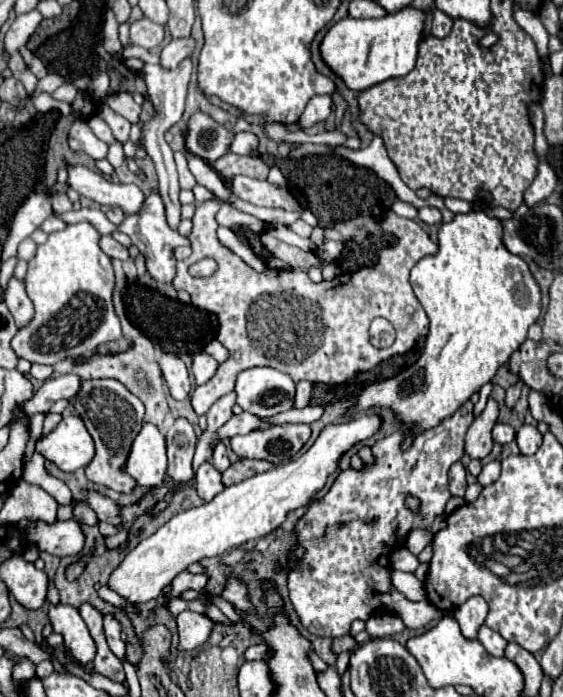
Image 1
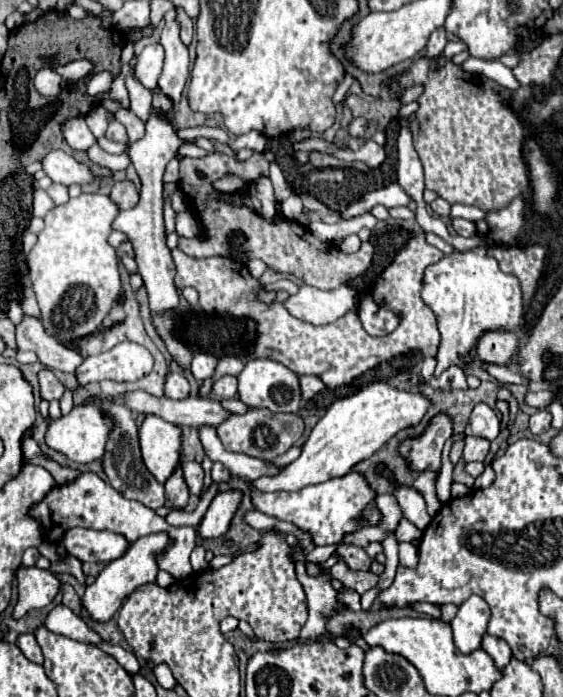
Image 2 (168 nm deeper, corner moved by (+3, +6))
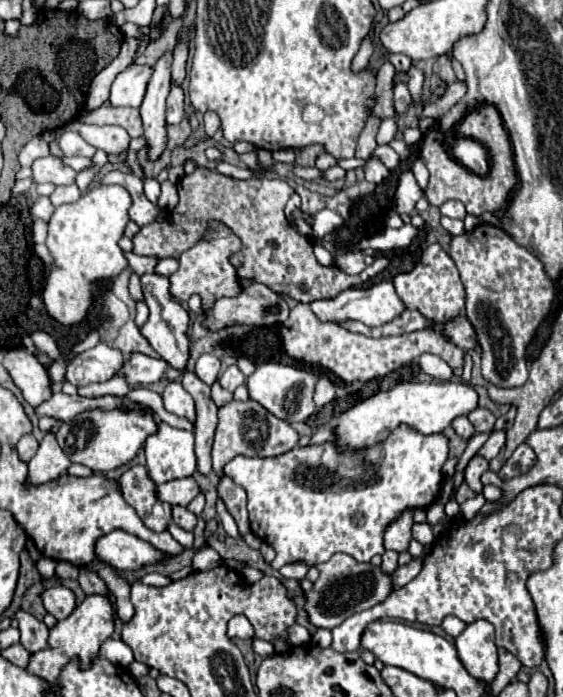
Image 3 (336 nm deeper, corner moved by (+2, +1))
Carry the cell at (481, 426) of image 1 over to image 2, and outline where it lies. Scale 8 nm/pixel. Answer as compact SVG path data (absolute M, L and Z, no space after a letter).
M465 437L465 449L463 449L463 459L469 461L485 461L489 453L489 441L481 437Z

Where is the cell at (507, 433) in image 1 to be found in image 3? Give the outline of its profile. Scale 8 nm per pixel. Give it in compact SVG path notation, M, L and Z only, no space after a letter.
M476 408L468 414L468 420L474 424L476 432L490 432L494 428L494 414L486 408Z

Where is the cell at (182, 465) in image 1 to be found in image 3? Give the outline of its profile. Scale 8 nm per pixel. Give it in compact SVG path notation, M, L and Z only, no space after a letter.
M182 506L172 508L172 520L174 520L174 524L178 524L180 528L184 528L188 532L192 532L194 526L196 526L196 516L190 510L182 508Z

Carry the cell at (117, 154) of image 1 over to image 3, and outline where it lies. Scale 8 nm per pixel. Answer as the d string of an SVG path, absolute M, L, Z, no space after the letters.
M132 64L128 70L118 74L116 80L112 82L112 88L110 88L112 106L138 108L142 104L150 74L152 74L152 68L140 66L140 64Z

